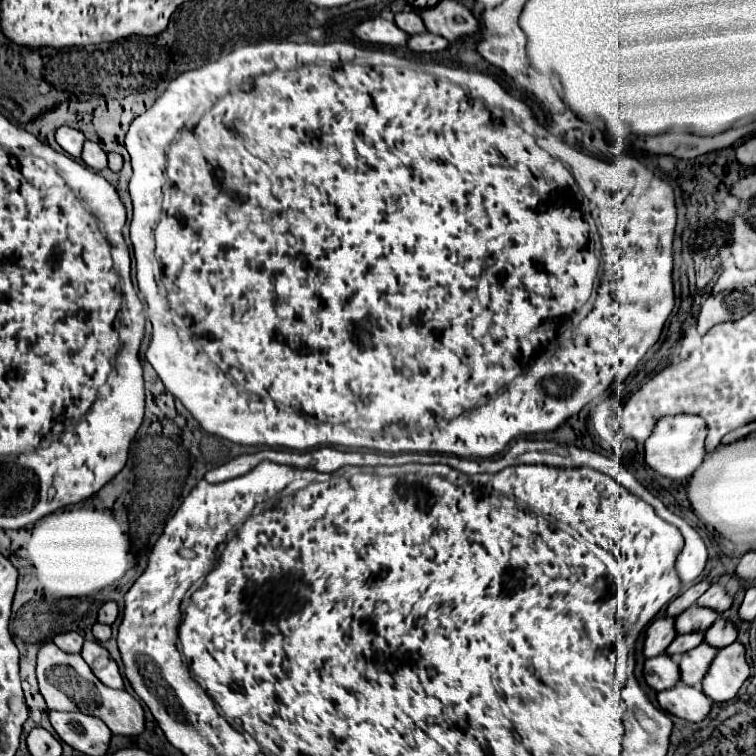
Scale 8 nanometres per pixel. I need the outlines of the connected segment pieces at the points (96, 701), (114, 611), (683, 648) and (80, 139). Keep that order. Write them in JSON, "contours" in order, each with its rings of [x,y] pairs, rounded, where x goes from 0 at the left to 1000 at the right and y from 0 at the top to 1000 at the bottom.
{"contours":[[[[61,848],[50,861],[48,896],[50,896],[53,917],[56,917],[63,938],[122,943],[122,946],[132,948],[143,959],[143,964],[153,972],[185,972],[190,967],[188,933],[164,911],[153,914],[153,911],[135,906],[124,896],[124,890],[119,890],[119,882],[108,874],[108,869],[103,864],[85,864],[69,848]]],[[[140,795],[132,806],[130,806],[130,821],[132,824],[140,824],[140,827],[148,827],[156,816],[156,800],[151,795]]],[[[931,837],[897,840],[897,843],[886,851],[886,858],[881,858],[881,864],[884,864],[884,866],[899,866],[899,864],[907,864],[907,861],[923,856],[929,848],[931,848]]],[[[77,168],[74,171],[74,189],[90,202],[90,205],[95,205],[95,208],[106,208],[106,202],[108,202],[108,192],[111,192],[111,179],[103,173],[103,171],[98,171],[98,168]]]]}

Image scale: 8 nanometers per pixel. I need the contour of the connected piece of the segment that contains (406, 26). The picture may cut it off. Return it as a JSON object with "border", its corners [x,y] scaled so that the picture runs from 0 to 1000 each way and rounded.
{"border":[[[532,15],[521,22],[524,33],[529,38],[534,38],[540,46],[553,46],[553,44],[561,44],[563,36],[561,36],[561,28],[558,22],[550,17],[550,15]]]}

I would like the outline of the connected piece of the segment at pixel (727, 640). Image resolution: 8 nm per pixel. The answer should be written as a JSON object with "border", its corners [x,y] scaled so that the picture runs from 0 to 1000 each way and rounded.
{"border":[[[950,819],[944,821],[944,827],[934,835],[934,851],[944,853],[947,858],[955,858],[955,856],[963,856],[966,851],[971,851],[976,843],[976,832],[968,821],[963,819]]]}

